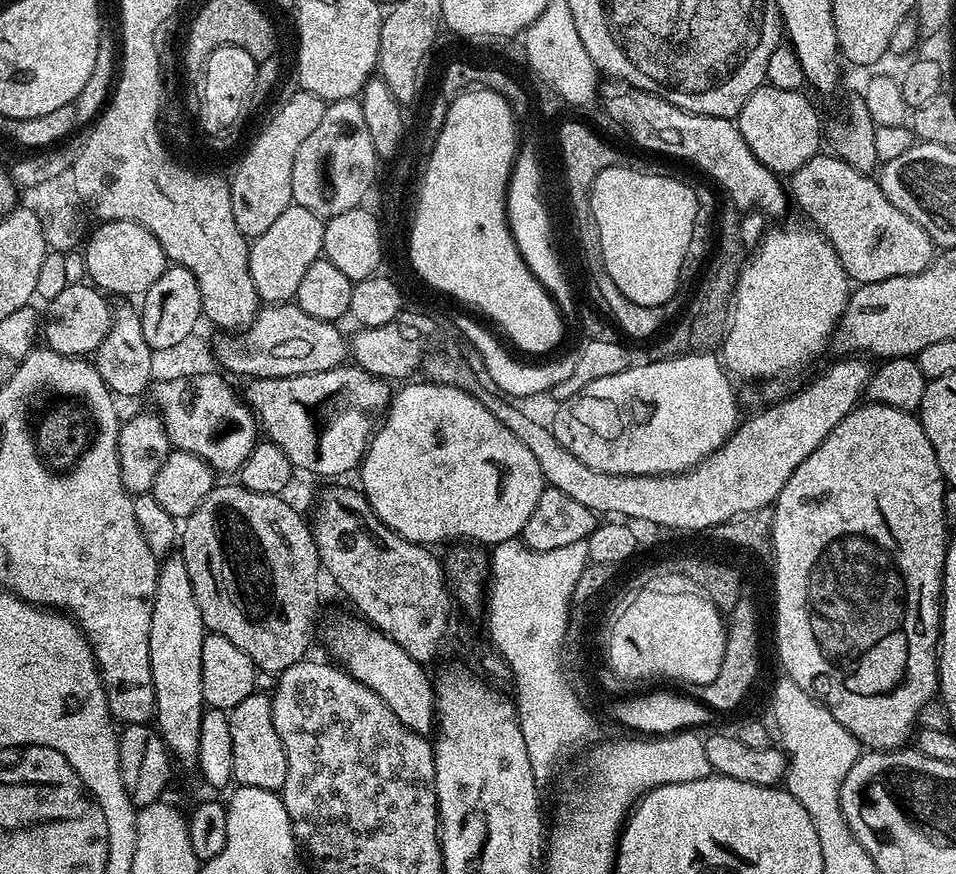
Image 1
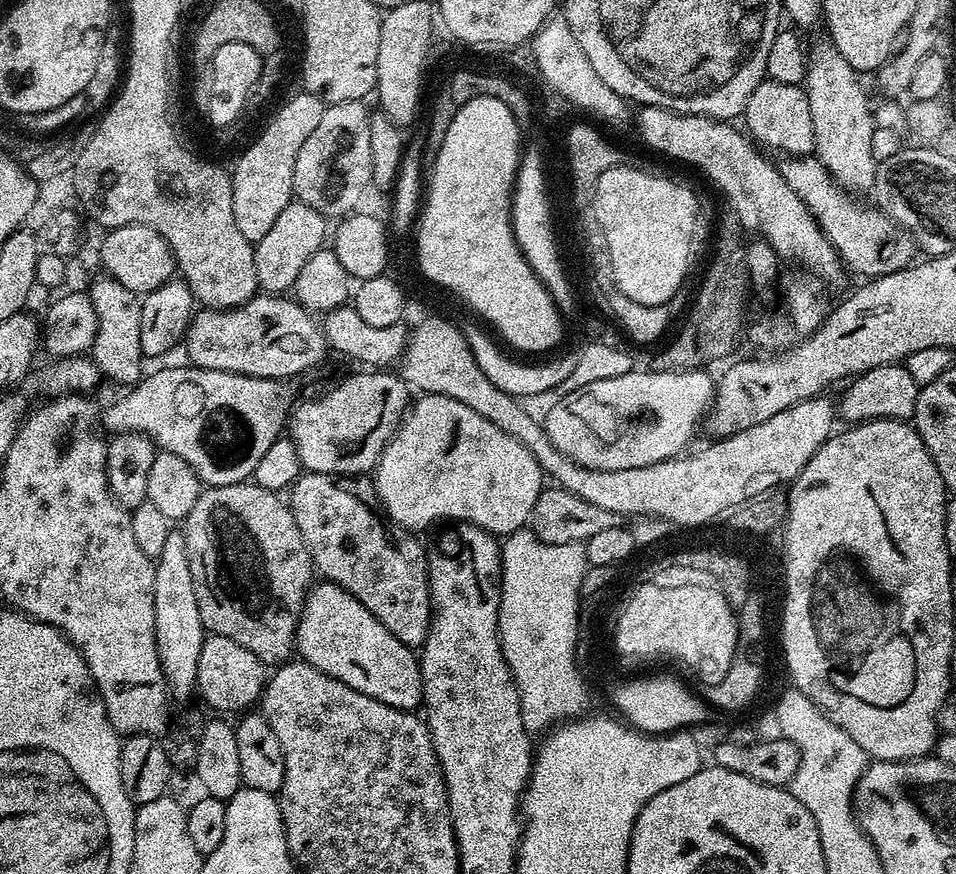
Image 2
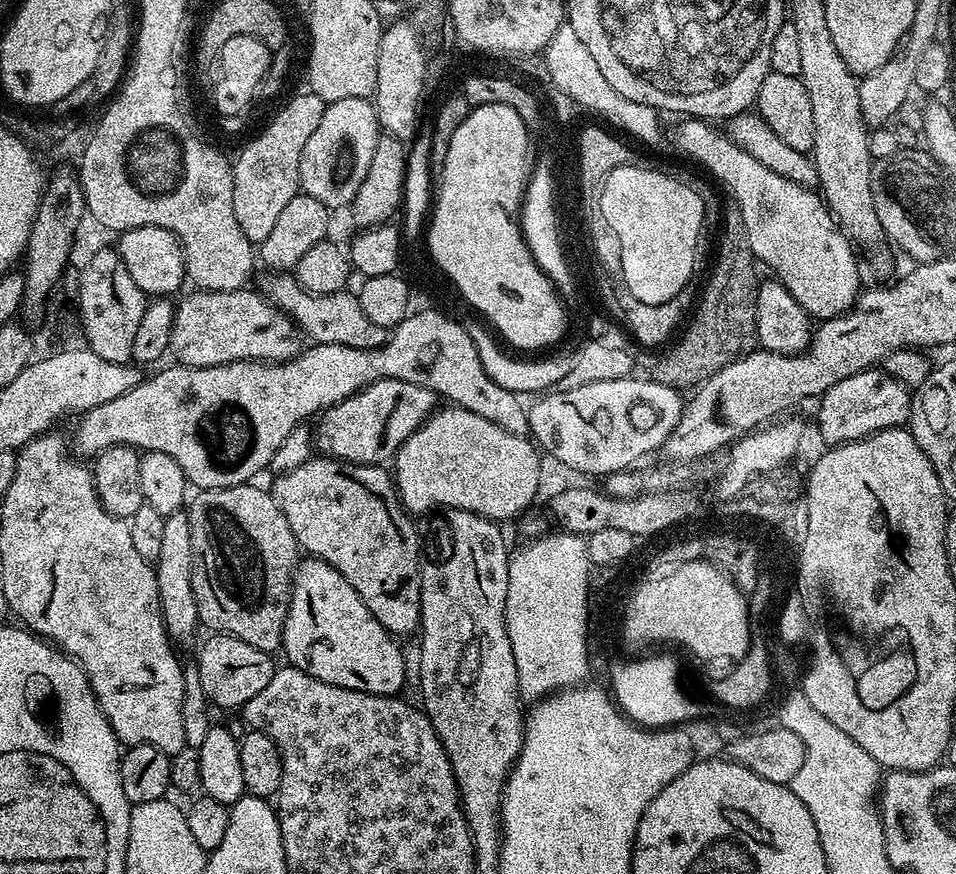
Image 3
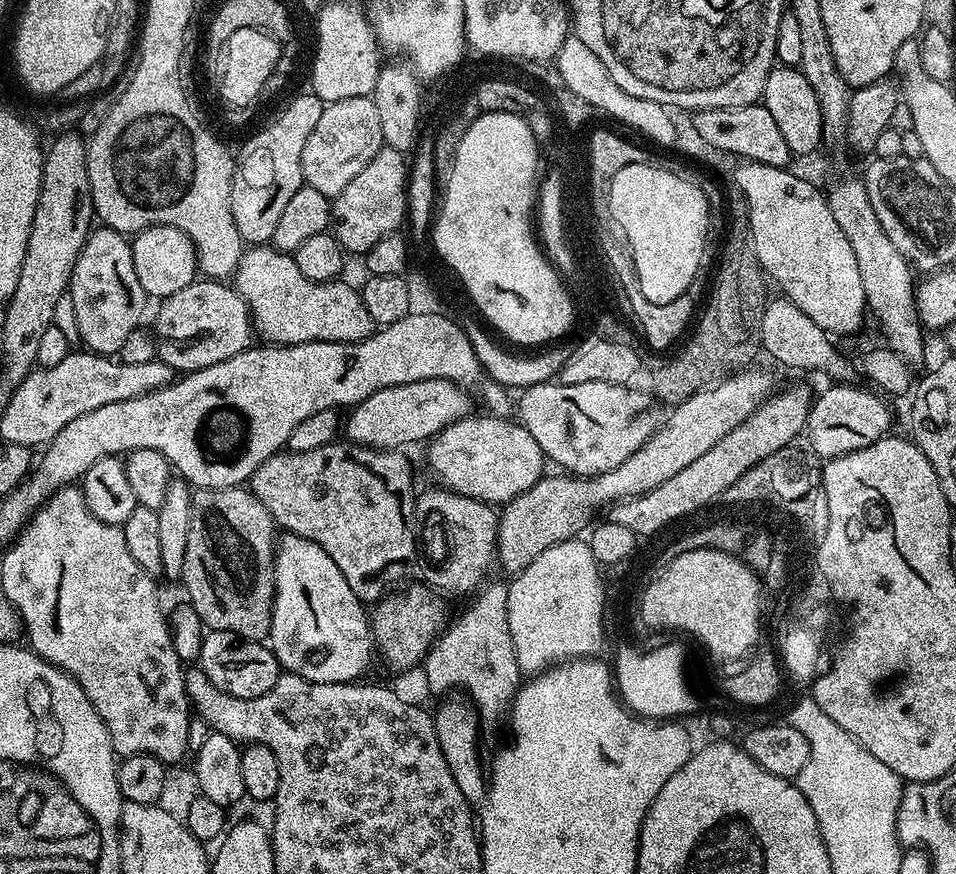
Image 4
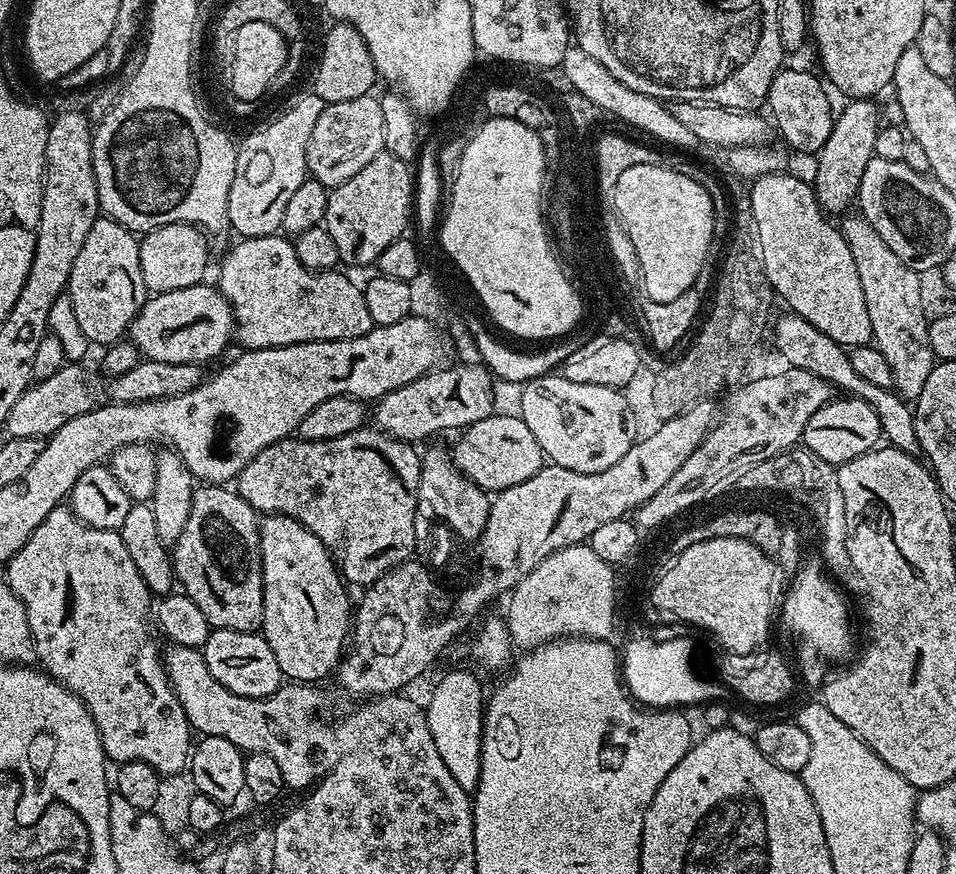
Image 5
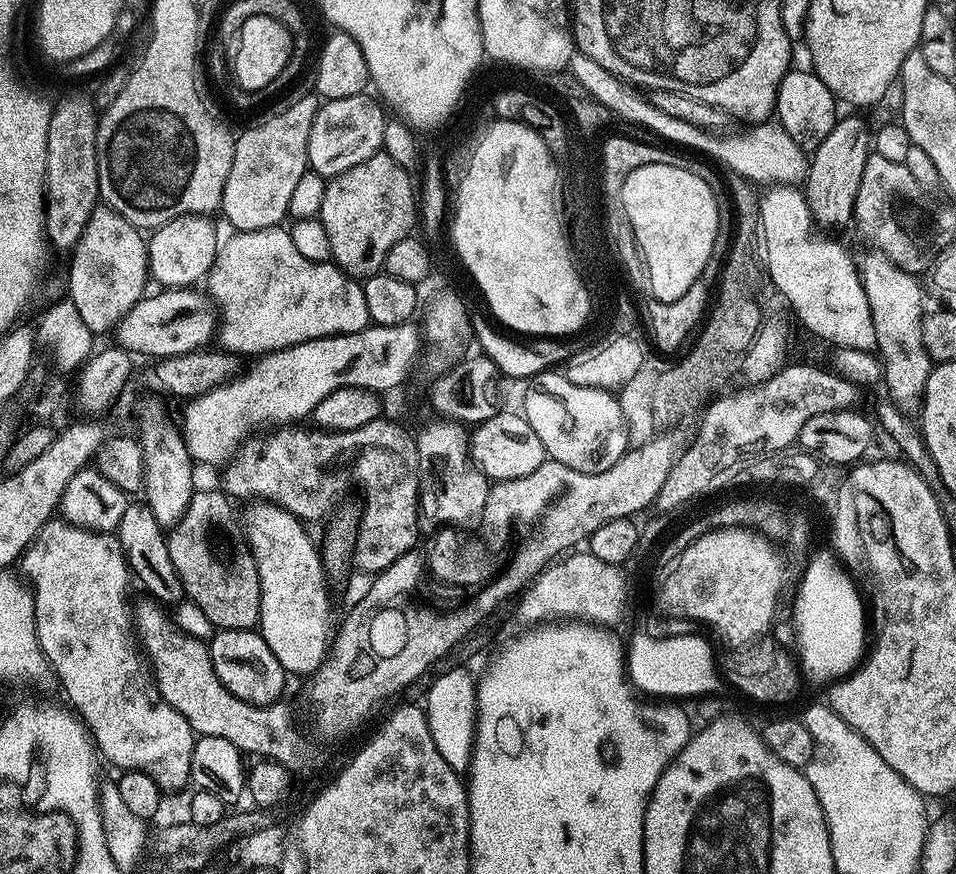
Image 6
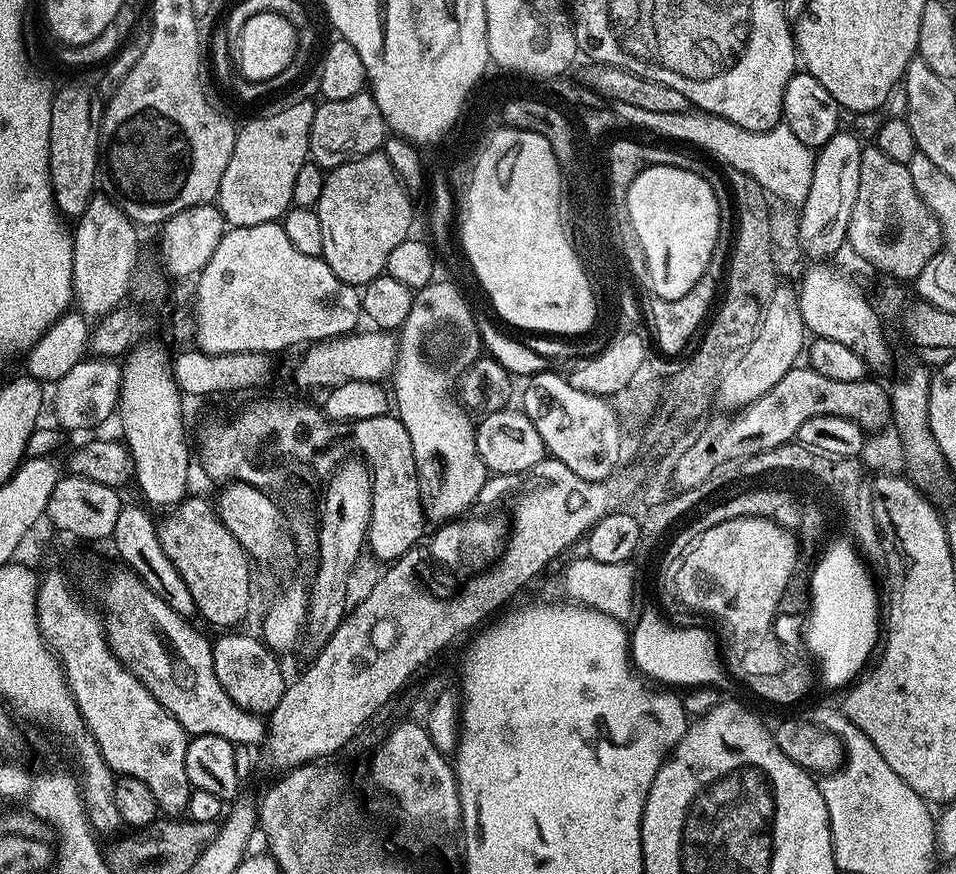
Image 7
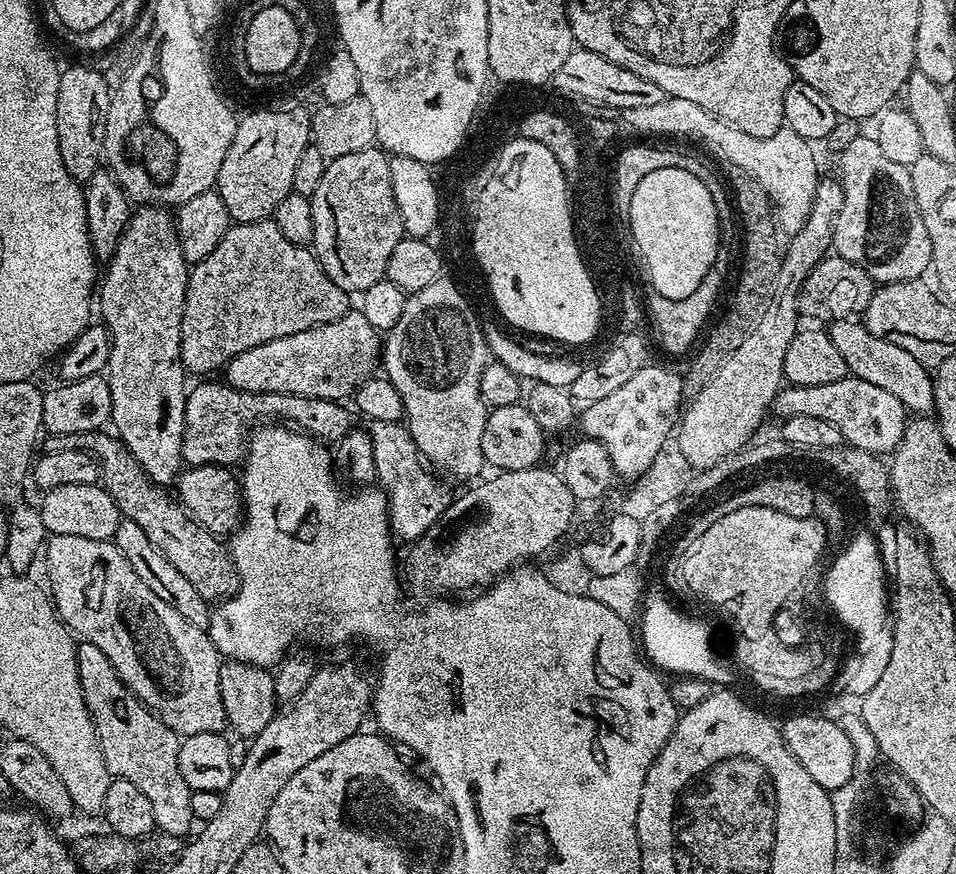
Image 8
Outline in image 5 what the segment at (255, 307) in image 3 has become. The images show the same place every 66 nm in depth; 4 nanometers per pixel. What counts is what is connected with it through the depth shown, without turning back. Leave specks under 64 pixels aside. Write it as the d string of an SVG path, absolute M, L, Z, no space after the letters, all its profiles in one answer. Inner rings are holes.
M201 282L182 290L170 290L149 295L126 333L141 357L154 362L200 364L224 352L234 336L232 307L219 287Z

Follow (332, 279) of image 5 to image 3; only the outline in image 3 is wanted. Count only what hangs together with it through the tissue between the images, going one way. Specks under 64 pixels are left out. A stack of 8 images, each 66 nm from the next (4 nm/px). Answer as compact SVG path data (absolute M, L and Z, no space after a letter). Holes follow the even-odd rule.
M268 274L264 280L263 295L269 304L287 314L309 341L334 346L355 348L378 348L389 338L389 329L377 326L362 314L359 295L351 291L335 292L325 296L314 296L296 281L292 274Z

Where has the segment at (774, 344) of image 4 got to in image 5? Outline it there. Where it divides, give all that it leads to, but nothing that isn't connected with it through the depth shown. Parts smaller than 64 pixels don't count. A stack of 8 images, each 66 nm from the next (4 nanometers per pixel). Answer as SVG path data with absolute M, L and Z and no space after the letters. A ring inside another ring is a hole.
M786 312L786 315L777 320L774 326L774 344L779 354L784 358L783 363L785 365L791 368L809 370L839 391L842 389L846 391L843 393L855 399L866 401L878 414L883 435L891 447L900 448L903 452L913 454L920 452L920 443L916 433L916 417L909 401L902 398L892 388L882 388L872 382L867 382L866 378L862 378L854 370L854 366L850 365L845 347L839 345L832 338L828 338L810 322L793 312Z

